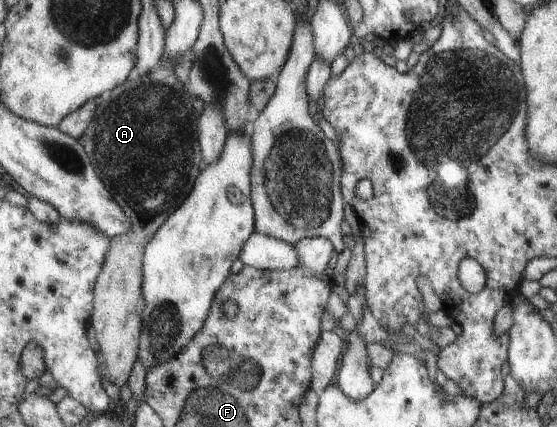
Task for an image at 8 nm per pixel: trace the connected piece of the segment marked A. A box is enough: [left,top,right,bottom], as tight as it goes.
[78,64,201,388]

